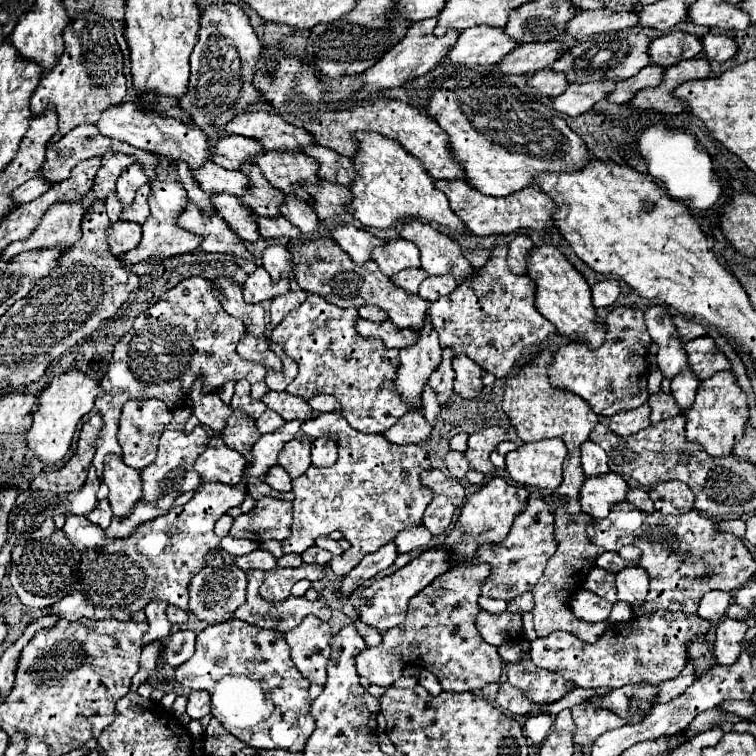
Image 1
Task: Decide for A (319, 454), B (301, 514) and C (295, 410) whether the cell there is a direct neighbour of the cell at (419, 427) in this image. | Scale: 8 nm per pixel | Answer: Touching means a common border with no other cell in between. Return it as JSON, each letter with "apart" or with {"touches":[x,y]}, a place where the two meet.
{"A":"apart","B":{"touches":[399,443]},"C":"apart"}

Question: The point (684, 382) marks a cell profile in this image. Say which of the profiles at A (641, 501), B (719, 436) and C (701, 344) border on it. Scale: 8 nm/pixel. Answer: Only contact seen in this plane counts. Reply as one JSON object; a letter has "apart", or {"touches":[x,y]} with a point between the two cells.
{"A":"apart","B":{"touches":[694,398]},"C":{"touches":[693,374]}}

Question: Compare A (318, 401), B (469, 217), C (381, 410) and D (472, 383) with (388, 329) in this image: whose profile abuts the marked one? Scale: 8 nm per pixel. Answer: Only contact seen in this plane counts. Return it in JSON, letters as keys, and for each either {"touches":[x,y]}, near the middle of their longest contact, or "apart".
{"A":"apart","B":"apart","C":{"touches":[372,337]},"D":"apart"}

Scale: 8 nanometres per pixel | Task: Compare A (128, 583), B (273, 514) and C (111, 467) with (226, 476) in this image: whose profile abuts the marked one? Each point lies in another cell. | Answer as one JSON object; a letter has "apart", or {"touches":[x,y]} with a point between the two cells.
{"A":{"touches":[230,483]},"B":"apart","C":"apart"}

